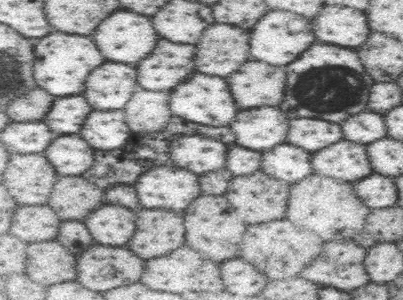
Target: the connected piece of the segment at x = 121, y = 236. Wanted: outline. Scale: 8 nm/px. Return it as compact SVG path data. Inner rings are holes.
M100 204L100 208L86 218L86 226L98 244L124 246L136 230L136 212L122 206Z

